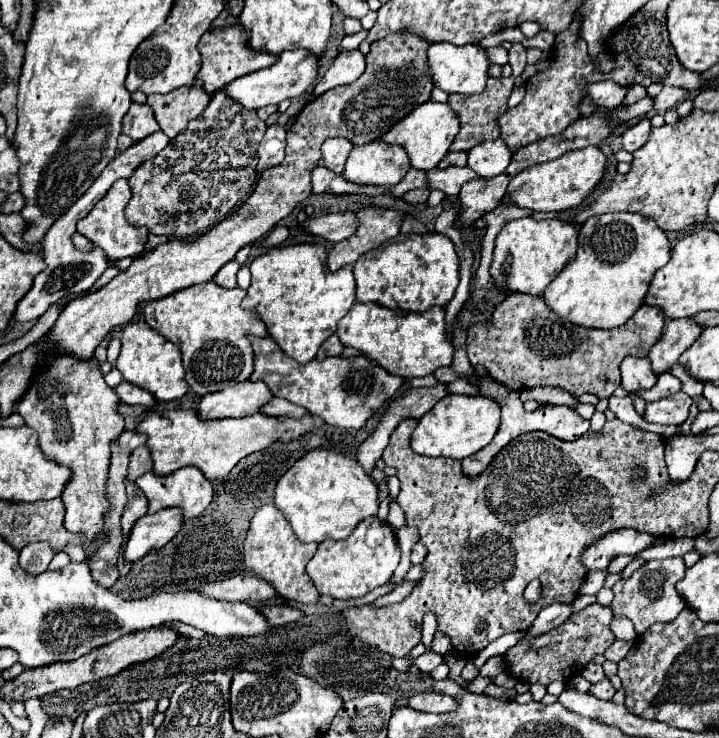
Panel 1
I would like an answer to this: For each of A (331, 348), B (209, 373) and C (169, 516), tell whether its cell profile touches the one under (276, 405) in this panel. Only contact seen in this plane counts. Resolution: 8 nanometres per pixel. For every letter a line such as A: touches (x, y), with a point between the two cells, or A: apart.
A: apart
B: apart
C: apart

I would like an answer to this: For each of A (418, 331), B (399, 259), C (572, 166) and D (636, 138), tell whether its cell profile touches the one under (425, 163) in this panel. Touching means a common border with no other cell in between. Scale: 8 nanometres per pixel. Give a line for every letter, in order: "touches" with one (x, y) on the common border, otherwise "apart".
A: apart
B: apart
C: apart
D: apart

